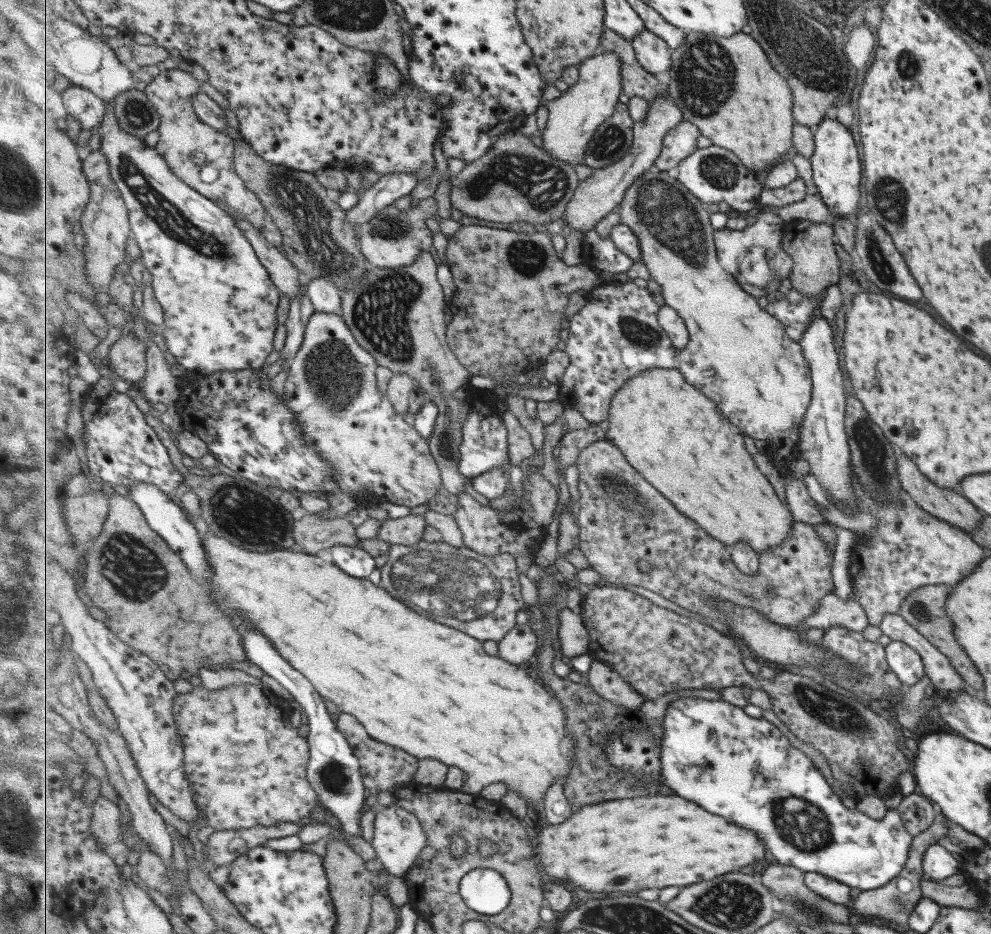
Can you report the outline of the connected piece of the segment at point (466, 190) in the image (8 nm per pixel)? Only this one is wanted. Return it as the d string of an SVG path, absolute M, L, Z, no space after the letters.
M518 130L509 131L502 136L495 146L491 147L488 154L481 160L475 160L451 180L450 202L453 208L459 210L464 216L473 216L481 220L516 223L541 223L547 225L553 220L562 220L567 212L567 207L582 180L577 178L575 166L559 160L546 152L545 148L535 146L530 136L523 136Z

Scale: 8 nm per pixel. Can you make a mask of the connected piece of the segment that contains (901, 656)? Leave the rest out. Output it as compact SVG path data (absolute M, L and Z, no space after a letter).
M889 642L884 647L884 657L889 670L905 688L915 684L917 680L925 675L919 654L903 642Z

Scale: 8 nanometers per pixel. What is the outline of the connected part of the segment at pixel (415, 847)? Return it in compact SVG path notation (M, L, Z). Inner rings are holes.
M395 801L386 807L379 808L375 819L375 836L371 845L386 872L394 876L405 877L418 862L418 857L422 855L423 849L429 843L426 829L423 828L422 821L415 813L399 807Z

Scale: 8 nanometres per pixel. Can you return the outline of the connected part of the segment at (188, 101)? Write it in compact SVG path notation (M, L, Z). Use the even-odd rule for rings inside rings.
M176 67L160 69L157 76L146 84L143 92L161 116L156 131L159 132L159 142L155 150L165 158L174 174L212 201L229 204L233 212L249 220L273 246L283 246L283 231L274 221L274 216L267 211L261 197L257 196L236 172L236 140L198 118L194 99L202 92L199 80Z

